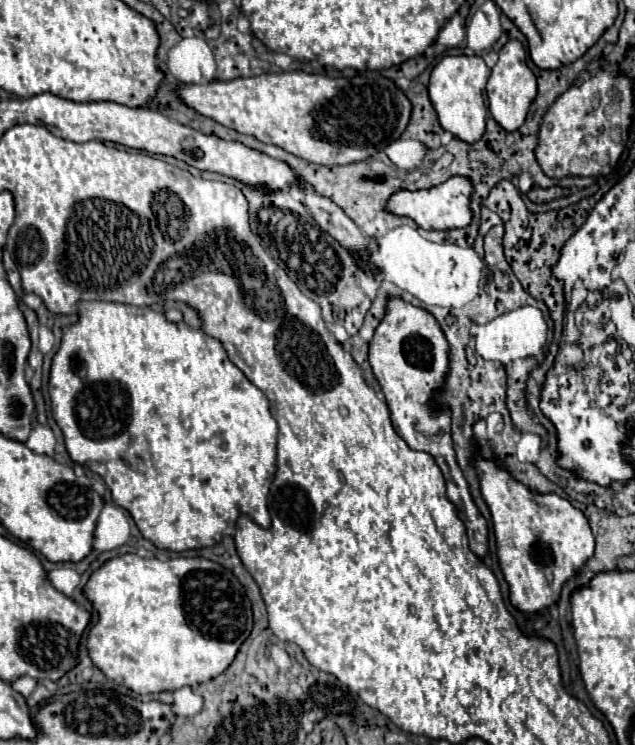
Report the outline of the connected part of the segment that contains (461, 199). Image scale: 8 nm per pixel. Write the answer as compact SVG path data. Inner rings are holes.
M452 176L450 180L424 190L396 190L388 202L386 212L396 216L408 216L424 230L452 230L452 228L466 228L472 222L472 208L470 208L470 192L474 186L466 176Z

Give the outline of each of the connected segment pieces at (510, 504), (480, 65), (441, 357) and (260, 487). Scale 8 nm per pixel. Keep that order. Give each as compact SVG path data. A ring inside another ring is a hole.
M476 452L470 466L478 476L482 498L488 504L492 514L496 554L498 554L498 562L504 572L504 578L510 586L510 602L524 612L538 612L556 604L562 584L568 578L572 578L576 574L576 568L580 568L594 554L594 536L586 516L582 514L582 510L574 508L566 498L558 494L530 492L530 488L526 488L524 484L518 484L518 480L514 480L514 476L510 476L510 472L502 468L502 462L498 458L480 458Z
M444 56L430 74L428 92L438 112L438 120L442 128L468 144L478 142L486 130L488 108L482 92L488 82L488 76L490 76L490 68L484 64L480 56Z
M400 298L388 300L386 316L370 342L370 366L386 396L396 432L408 442L410 448L424 450L434 456L446 480L446 496L456 506L460 520L466 524L470 550L484 558L488 552L488 526L468 492L468 482L464 480L462 470L456 464L450 438L450 416L448 412L434 412L428 404L432 390L442 386L448 372L448 352L448 340L430 312L416 308Z
M82 302L82 304L78 304L78 322L64 328L62 344L60 344L58 352L54 354L54 358L52 358L48 390L50 390L50 400L52 400L52 414L54 414L54 420L56 420L56 424L60 426L60 430L62 430L62 434L64 434L64 444L66 444L68 456L70 456L74 462L78 462L78 464L82 464L82 466L88 466L92 472L96 472L96 474L100 474L100 476L104 478L106 486L108 486L110 492L112 492L112 500L114 500L118 506L126 508L126 510L132 514L132 518L134 518L134 522L136 522L140 534L142 534L146 540L150 540L156 548L170 550L170 552L182 552L182 550L192 550L192 548L202 548L202 546L214 546L214 544L218 544L218 542L222 540L224 530L226 530L228 526L234 526L236 520L238 520L238 516L242 516L242 514L248 514L258 526L270 528L270 514L268 514L268 504L266 504L266 500L268 500L270 484L272 484L274 474L276 474L276 436L278 436L278 424L276 424L274 416L270 414L270 402L268 402L266 394L264 394L262 390L258 390L258 388L244 376L244 372L238 370L238 368L230 362L230 358L228 358L228 354L226 354L226 350L224 350L224 346L222 346L222 342L220 342L218 338L212 338L212 336L208 336L208 334L202 332L202 330L190 328L186 322L170 324L170 322L164 318L162 312L154 312L150 306L140 306L140 308L138 308L138 306L114 304L114 302Z

